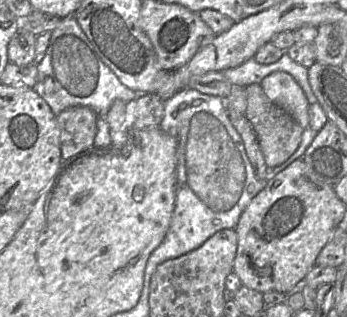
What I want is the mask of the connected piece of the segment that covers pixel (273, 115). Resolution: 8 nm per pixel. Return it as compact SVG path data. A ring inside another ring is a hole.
M250 84L245 87L245 91L247 108L244 115L256 134L267 167L272 169L284 163L297 150L304 129L288 112L268 99L261 84Z

